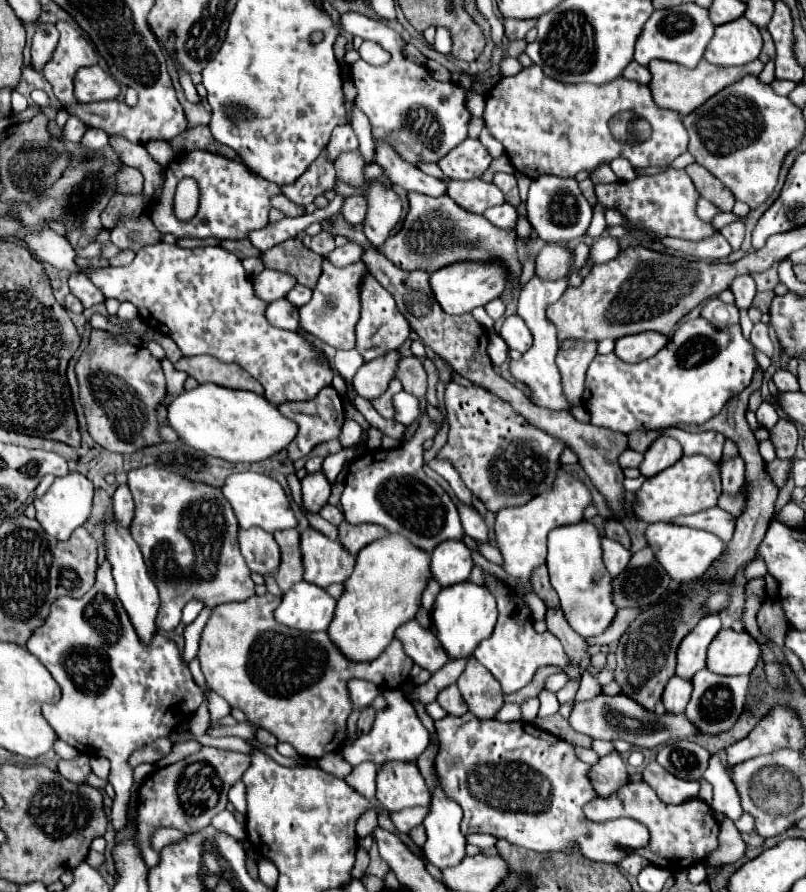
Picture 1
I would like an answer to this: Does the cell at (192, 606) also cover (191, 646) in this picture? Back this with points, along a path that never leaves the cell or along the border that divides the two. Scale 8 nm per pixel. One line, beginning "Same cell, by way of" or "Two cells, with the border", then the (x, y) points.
Two cells, with the border (186, 626), (195, 621), (195, 619), (201, 613), (204, 606)

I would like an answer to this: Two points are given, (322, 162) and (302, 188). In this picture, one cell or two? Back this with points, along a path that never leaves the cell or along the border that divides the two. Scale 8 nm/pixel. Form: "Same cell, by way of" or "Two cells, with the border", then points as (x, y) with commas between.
Same cell, by way of (309, 176)

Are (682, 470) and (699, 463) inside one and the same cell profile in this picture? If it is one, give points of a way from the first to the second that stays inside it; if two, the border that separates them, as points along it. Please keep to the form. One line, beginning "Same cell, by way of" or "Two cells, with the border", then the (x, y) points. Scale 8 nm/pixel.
Same cell, by way of (681, 472)

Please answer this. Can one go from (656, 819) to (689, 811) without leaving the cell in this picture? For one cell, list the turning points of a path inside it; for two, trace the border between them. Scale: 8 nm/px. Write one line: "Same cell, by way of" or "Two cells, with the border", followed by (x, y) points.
Same cell, by way of (675, 828)

